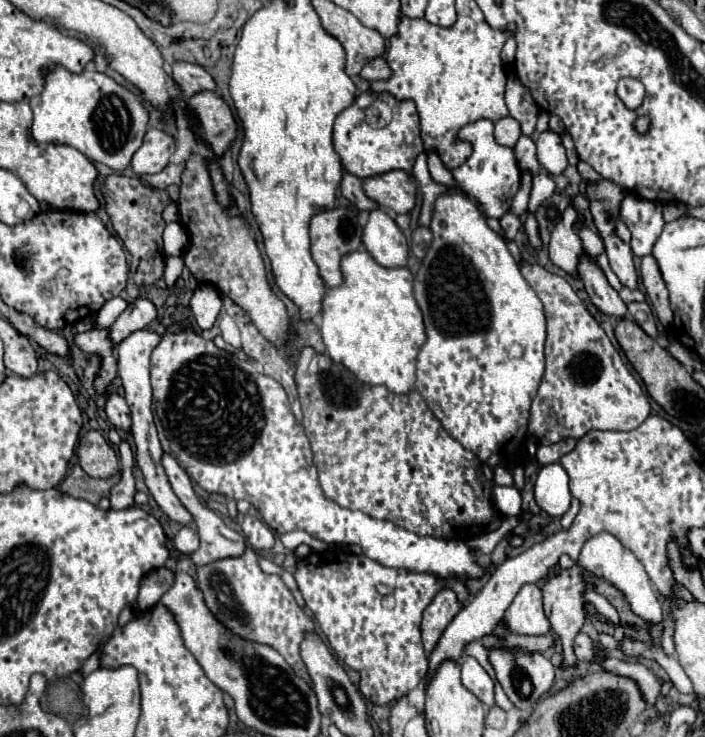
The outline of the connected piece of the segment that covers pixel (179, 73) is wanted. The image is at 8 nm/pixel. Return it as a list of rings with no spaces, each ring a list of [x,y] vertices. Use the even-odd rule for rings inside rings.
[[[176,61],[172,65],[172,77],[182,87],[186,99],[200,91],[216,91],[214,79],[208,75],[208,71],[202,65],[196,65],[196,63]]]

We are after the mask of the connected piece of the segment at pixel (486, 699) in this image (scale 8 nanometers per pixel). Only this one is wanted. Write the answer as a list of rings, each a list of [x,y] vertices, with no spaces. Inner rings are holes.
[[[466,657],[466,661],[462,663],[462,685],[470,689],[484,705],[494,705],[494,679],[474,657]]]

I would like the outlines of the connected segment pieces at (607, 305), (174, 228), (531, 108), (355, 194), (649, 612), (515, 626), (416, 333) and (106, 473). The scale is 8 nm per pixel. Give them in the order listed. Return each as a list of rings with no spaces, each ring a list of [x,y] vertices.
[[[586,253],[580,255],[578,261],[578,273],[580,279],[586,287],[586,293],[590,297],[590,301],[604,313],[614,315],[616,319],[622,319],[626,315],[626,305],[620,299],[620,295],[610,287],[604,271],[600,269],[600,265]]]
[[[178,221],[166,225],[162,239],[164,239],[166,257],[182,257],[188,249],[188,241],[190,241],[186,229]]]
[[[510,77],[506,83],[506,105],[508,105],[510,115],[520,123],[522,133],[528,137],[534,137],[538,105],[530,97],[528,89],[516,77]]]
[[[342,171],[342,181],[340,181],[340,191],[342,195],[352,203],[356,205],[360,211],[370,211],[370,209],[376,209],[376,203],[372,199],[366,197],[364,189],[362,189],[362,179],[348,173],[348,171]]]
[[[598,533],[598,535],[590,537],[584,543],[584,547],[580,551],[580,557],[578,557],[578,563],[586,573],[590,573],[590,575],[594,575],[594,577],[598,577],[602,581],[608,581],[610,585],[620,589],[624,593],[626,601],[630,603],[632,613],[636,613],[640,619],[644,619],[646,623],[652,625],[650,627],[650,637],[652,637],[654,643],[658,643],[658,639],[662,637],[662,631],[664,631],[662,605],[660,605],[660,601],[658,601],[658,597],[654,593],[654,587],[652,587],[642,563],[636,559],[636,555],[630,549],[626,549],[614,535]]]
[[[524,585],[514,597],[512,605],[504,613],[508,631],[520,635],[544,635],[550,633],[550,621],[542,609],[542,591],[538,585]]]
[[[368,251],[346,253],[340,261],[344,283],[326,289],[320,335],[332,361],[342,363],[362,383],[384,385],[392,393],[408,393],[416,381],[416,355],[426,341],[422,313],[412,293],[408,267],[382,267]]]
[[[88,431],[78,443],[80,467],[96,479],[108,479],[120,471],[114,447],[98,431]]]

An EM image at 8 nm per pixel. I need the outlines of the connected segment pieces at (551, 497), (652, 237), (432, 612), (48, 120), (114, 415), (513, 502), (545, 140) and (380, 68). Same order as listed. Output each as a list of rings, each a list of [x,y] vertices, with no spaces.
[[[560,463],[544,465],[534,485],[534,499],[538,507],[550,517],[562,517],[568,511],[572,499],[570,475]]]
[[[626,195],[626,199],[622,201],[620,215],[632,233],[632,253],[636,257],[650,255],[656,239],[664,229],[660,203],[646,201],[636,195]]]
[[[442,589],[436,593],[432,603],[424,609],[424,619],[420,625],[424,651],[430,655],[430,651],[436,647],[440,635],[448,627],[448,623],[456,617],[456,613],[462,609],[462,603],[458,601],[456,593],[452,589]]]
[[[62,65],[46,71],[44,91],[30,99],[30,107],[32,107],[32,113],[34,113],[32,137],[38,143],[70,145],[70,147],[78,149],[80,153],[84,153],[90,161],[104,163],[114,171],[124,171],[130,165],[132,155],[142,145],[142,137],[144,137],[146,125],[148,125],[148,113],[132,91],[120,87],[114,79],[110,79],[104,73],[98,73],[98,71],[72,73],[72,71],[64,69]]]
[[[112,393],[108,395],[108,401],[106,401],[106,415],[110,419],[110,423],[118,429],[124,429],[124,431],[130,431],[130,425],[132,425],[132,419],[130,419],[130,409],[126,405],[126,399]]]
[[[494,487],[494,505],[504,515],[518,515],[522,509],[522,497],[516,487]]]
[[[550,129],[544,133],[538,133],[536,147],[538,147],[538,161],[550,175],[560,175],[566,169],[568,161],[566,161],[564,145],[558,133]]]
[[[376,57],[376,59],[372,59],[372,61],[368,61],[364,65],[360,77],[366,79],[366,81],[378,81],[378,79],[386,81],[388,77],[392,77],[392,69],[388,67],[388,63],[386,63],[384,57]]]

